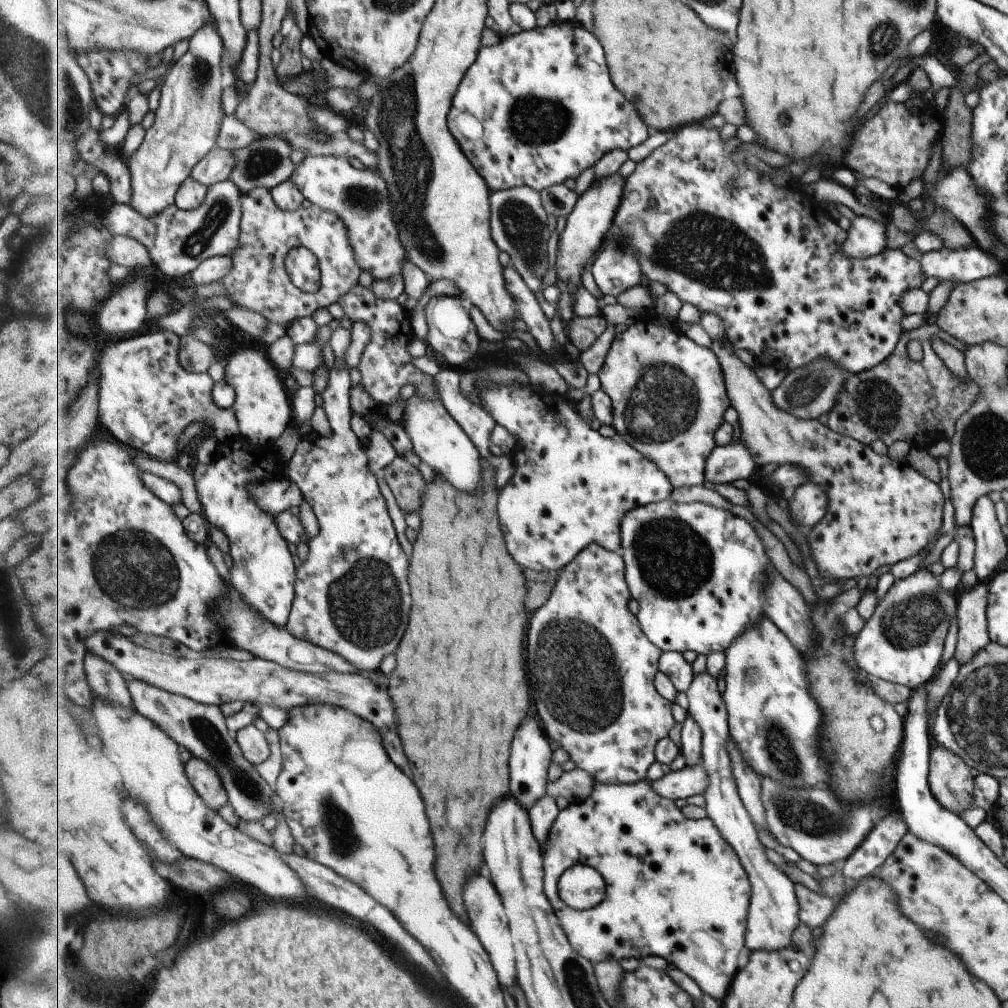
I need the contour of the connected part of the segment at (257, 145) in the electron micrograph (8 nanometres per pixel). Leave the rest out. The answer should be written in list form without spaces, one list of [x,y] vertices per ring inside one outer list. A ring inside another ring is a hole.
[[[283,133],[255,140],[247,148],[233,151],[235,160],[237,160],[237,166],[233,168],[230,179],[239,186],[242,195],[259,187],[265,189],[277,188],[279,184],[288,181],[295,170],[297,170],[296,164],[289,158],[291,152],[293,152],[293,148],[291,148],[289,140],[283,136]]]

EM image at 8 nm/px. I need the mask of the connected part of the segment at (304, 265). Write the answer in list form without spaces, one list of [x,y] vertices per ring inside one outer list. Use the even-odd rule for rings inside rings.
[[[305,246],[291,250],[286,258],[286,269],[295,286],[307,293],[315,293],[322,286],[318,258]]]

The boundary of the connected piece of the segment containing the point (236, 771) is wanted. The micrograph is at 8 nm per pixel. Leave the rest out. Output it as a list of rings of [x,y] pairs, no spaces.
[[[137,678],[127,680],[127,686],[137,711],[162,727],[182,749],[190,752],[191,756],[215,766],[215,770],[222,775],[223,786],[227,788],[230,804],[238,818],[248,822],[259,821],[273,812],[276,788],[259,774],[255,764],[251,764],[243,756],[236,733],[227,726],[227,717],[223,714],[222,707],[195,702],[192,698],[169,692]]]

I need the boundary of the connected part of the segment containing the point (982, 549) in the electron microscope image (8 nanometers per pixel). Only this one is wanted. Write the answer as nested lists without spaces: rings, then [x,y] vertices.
[[[987,495],[973,503],[968,526],[975,542],[973,572],[980,582],[987,582],[1007,552],[993,502]]]

